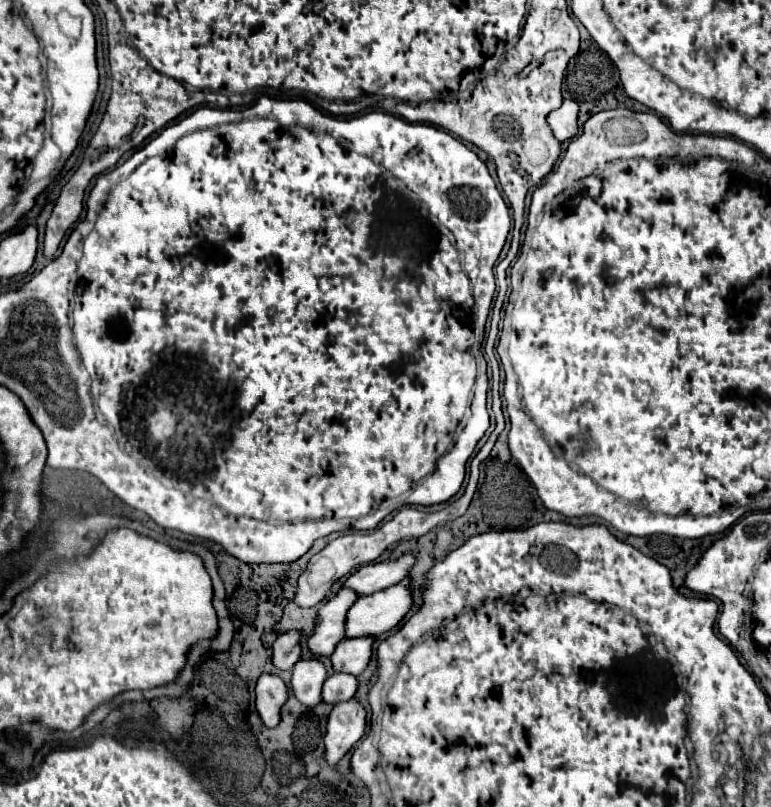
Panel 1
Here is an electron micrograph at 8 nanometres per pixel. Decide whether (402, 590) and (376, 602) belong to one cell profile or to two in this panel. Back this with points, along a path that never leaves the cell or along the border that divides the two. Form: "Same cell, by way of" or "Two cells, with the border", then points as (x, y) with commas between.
Same cell, by way of (389, 602)

